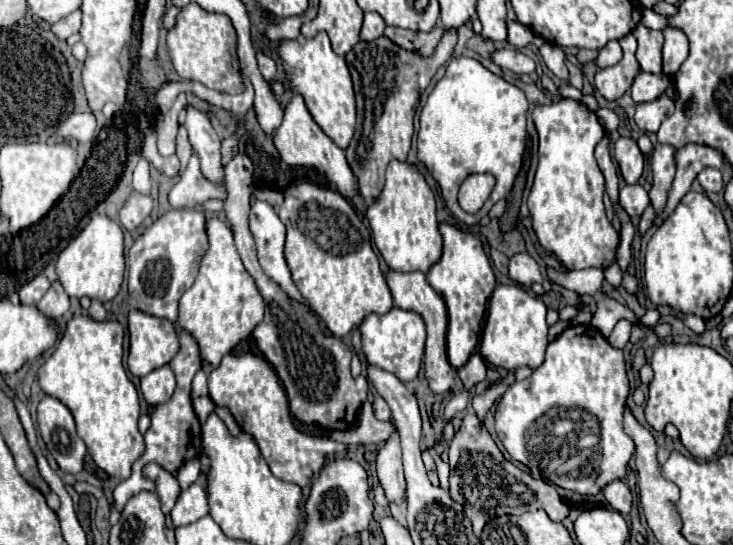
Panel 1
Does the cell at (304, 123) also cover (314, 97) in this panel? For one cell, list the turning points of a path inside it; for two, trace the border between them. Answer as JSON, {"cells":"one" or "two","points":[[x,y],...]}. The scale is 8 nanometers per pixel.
{"cells":"two","points":[[293,94],[302,96],[306,103],[306,108],[308,108],[308,112],[316,121],[316,124],[342,150],[345,150]]}

